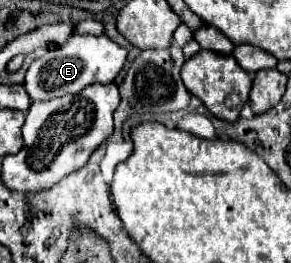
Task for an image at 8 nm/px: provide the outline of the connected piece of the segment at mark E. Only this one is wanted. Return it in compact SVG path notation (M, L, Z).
M105 34L71 36L63 46L49 50L45 56L31 62L31 66L25 72L25 90L31 96L31 100L37 102L53 100L65 94L79 94L85 86L93 82L101 82L101 84L113 82L115 76L121 72L125 58L127 58L127 50L117 46Z

